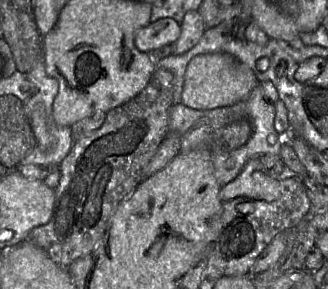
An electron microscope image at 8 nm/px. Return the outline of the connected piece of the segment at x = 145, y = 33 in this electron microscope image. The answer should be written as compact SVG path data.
M161 18L141 28L135 35L138 50L149 53L166 45L172 45L181 34L181 24L173 18Z

